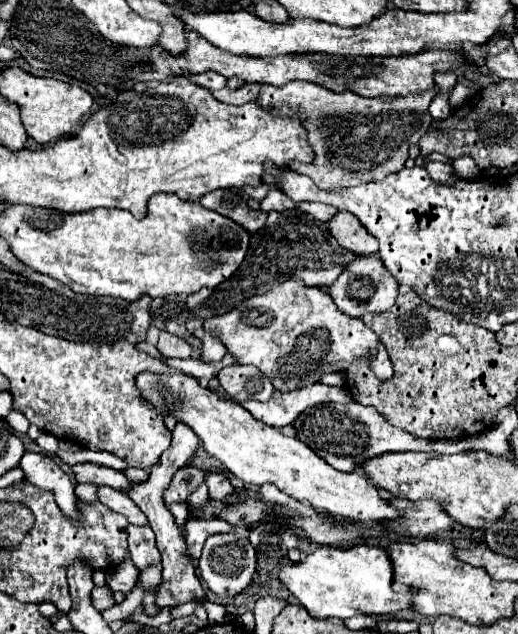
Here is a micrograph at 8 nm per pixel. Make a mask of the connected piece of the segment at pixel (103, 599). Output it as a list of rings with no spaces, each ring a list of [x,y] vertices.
[[[108,584],[100,586],[100,588],[94,588],[92,590],[92,604],[96,610],[108,610],[110,606],[114,606],[114,598],[112,598],[112,588]]]

